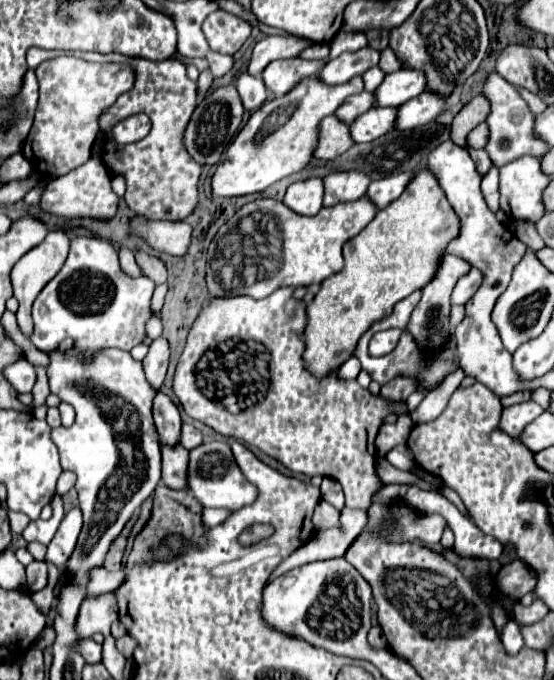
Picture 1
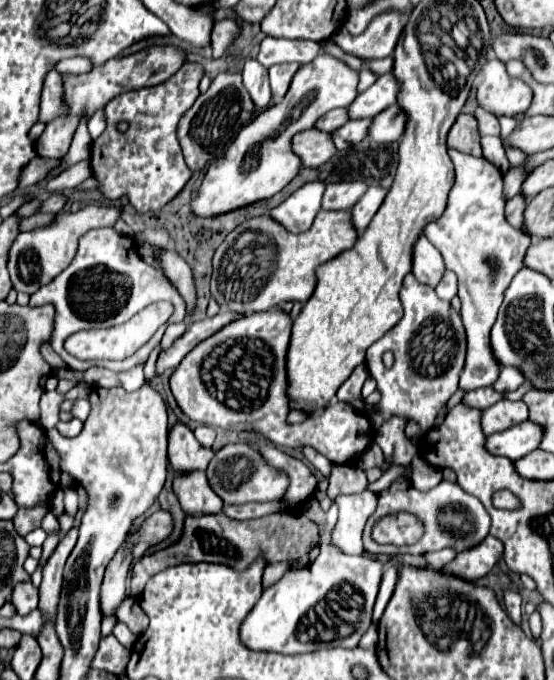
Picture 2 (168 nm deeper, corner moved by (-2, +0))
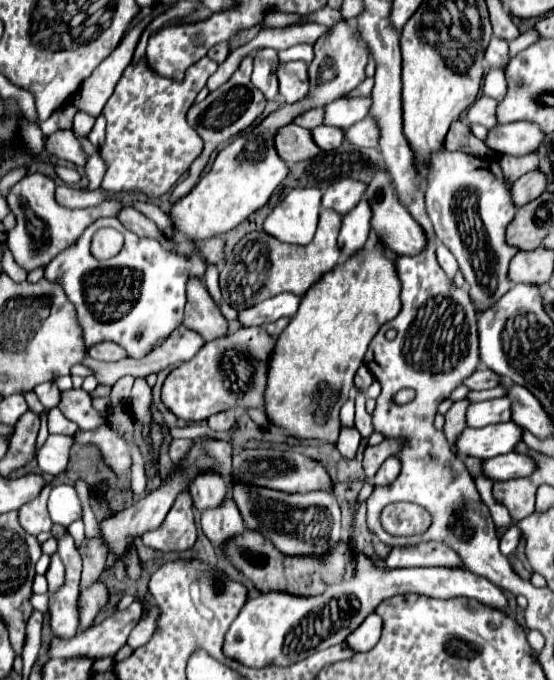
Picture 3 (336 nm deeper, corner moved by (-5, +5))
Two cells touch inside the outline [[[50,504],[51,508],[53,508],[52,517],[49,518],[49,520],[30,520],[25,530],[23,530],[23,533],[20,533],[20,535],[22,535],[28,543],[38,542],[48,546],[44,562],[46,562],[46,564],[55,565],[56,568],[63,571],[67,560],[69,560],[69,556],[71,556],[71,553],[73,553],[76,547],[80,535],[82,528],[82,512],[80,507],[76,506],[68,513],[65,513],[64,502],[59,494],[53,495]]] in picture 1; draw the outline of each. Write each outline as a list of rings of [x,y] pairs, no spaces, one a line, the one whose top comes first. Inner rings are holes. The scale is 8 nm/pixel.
[[[59,494],[53,495],[50,504],[53,508],[53,515],[49,520],[30,520],[23,533],[20,533],[28,543],[38,542],[48,546],[55,536],[66,513],[64,512],[64,502]]]
[[[76,506],[63,516],[52,541],[49,542],[44,562],[64,570],[69,556],[73,553],[82,528],[82,512]]]

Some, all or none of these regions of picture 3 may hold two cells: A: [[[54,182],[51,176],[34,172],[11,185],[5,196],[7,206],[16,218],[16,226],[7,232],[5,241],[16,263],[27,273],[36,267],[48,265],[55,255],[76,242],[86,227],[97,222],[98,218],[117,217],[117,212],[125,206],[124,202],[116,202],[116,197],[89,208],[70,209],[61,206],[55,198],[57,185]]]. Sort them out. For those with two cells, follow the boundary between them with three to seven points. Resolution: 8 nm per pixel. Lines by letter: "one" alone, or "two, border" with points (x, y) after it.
A: one

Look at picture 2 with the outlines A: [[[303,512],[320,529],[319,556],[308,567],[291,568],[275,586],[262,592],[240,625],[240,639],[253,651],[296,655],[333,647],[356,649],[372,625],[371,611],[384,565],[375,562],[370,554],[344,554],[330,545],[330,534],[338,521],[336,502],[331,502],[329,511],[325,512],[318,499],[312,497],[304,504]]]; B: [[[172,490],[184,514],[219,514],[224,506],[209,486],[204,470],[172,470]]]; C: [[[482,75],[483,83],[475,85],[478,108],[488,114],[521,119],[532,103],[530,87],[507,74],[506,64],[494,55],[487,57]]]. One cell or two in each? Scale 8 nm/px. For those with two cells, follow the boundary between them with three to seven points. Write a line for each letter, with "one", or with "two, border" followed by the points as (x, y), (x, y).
A: one
B: one
C: one

